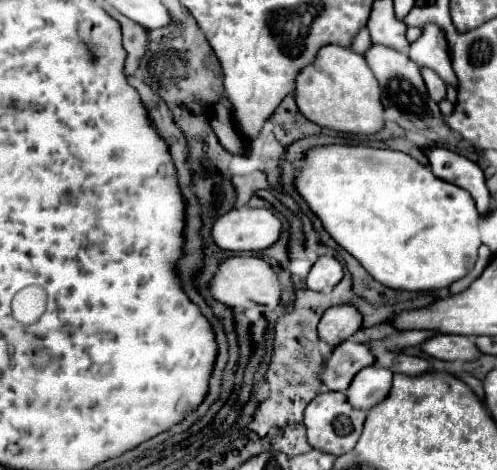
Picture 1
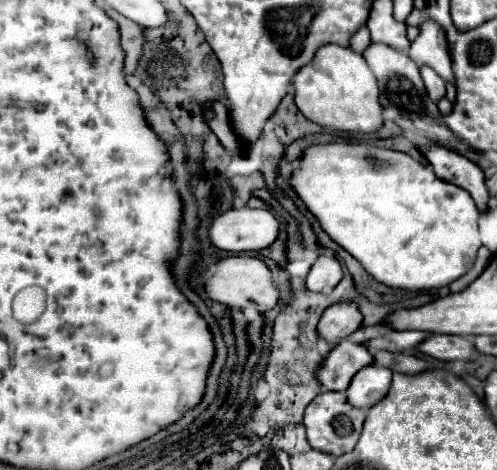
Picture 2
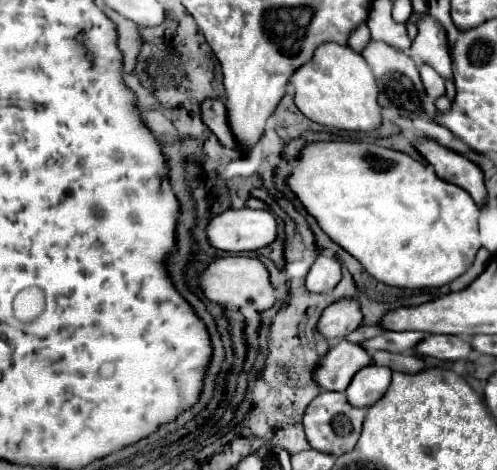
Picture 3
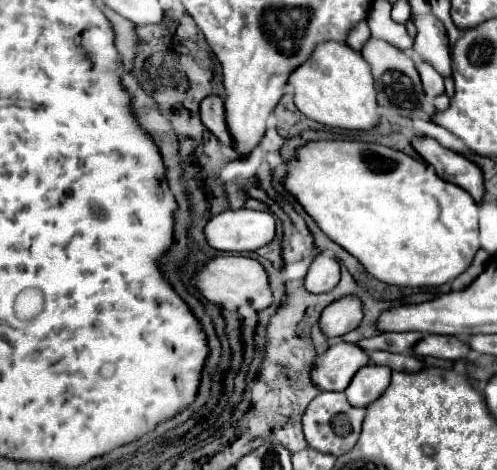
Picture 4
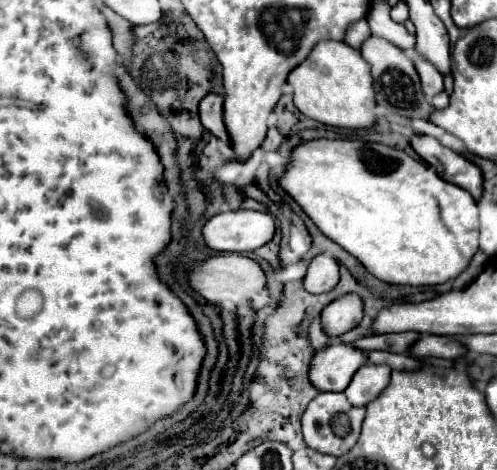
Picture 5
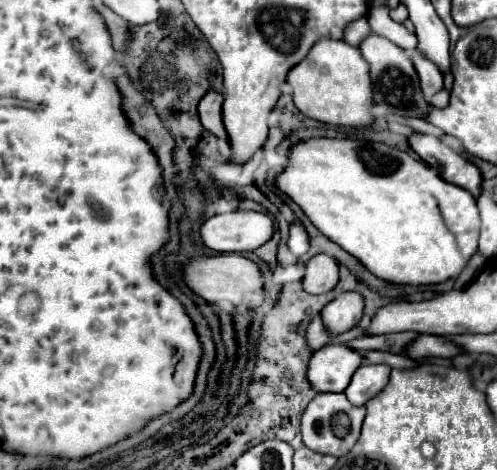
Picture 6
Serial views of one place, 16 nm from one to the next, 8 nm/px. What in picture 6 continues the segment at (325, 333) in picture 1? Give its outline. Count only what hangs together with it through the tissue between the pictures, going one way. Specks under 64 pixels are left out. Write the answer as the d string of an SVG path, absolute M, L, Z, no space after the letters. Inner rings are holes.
M346 292L324 306L322 324L330 336L338 336L342 332L348 332L362 320L362 310L364 300L356 292Z

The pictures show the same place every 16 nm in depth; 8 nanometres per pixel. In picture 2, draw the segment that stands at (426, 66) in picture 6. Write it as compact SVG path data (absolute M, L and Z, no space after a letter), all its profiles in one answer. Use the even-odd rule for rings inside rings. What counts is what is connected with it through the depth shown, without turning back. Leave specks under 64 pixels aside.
M420 68L420 74L422 74L422 80L426 84L428 96L436 102L442 100L446 96L446 82L436 72L432 72L432 68Z

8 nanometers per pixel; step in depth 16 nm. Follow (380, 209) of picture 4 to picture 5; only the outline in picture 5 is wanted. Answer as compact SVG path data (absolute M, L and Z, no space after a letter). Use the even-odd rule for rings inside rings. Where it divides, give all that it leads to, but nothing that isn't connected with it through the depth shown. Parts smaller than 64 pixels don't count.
M310 140L302 146L298 146L292 154L292 160L288 164L286 174L280 178L280 186L304 208L304 212L316 222L316 226L336 244L340 244L346 252L350 252L354 258L362 262L362 266L376 276L382 282L396 284L396 286L438 286L444 282L454 280L458 274L462 274L474 254L478 252L478 208L476 200L462 190L460 186L452 186L450 182L442 180L432 166L414 160L402 150L388 148L384 144L374 144L374 142L360 142L360 140Z

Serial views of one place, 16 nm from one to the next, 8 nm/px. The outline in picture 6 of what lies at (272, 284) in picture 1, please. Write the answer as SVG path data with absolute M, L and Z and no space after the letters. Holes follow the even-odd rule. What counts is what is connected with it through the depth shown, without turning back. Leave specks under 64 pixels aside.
M238 254L194 260L190 266L186 266L184 276L186 276L188 286L208 302L230 300L234 304L246 304L250 308L258 308L258 306L262 306L266 302L262 270L258 268L256 262L252 262L252 260L244 258L244 256L238 256ZM190 268L198 268L198 270L190 270Z

